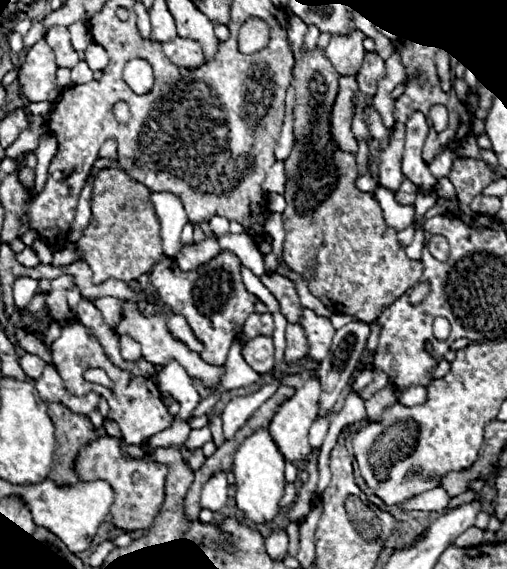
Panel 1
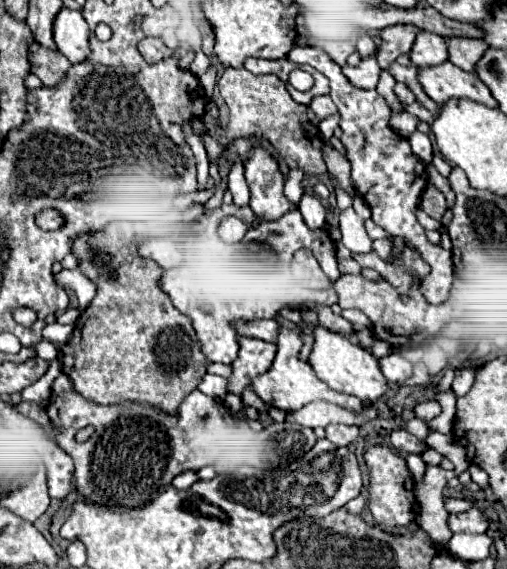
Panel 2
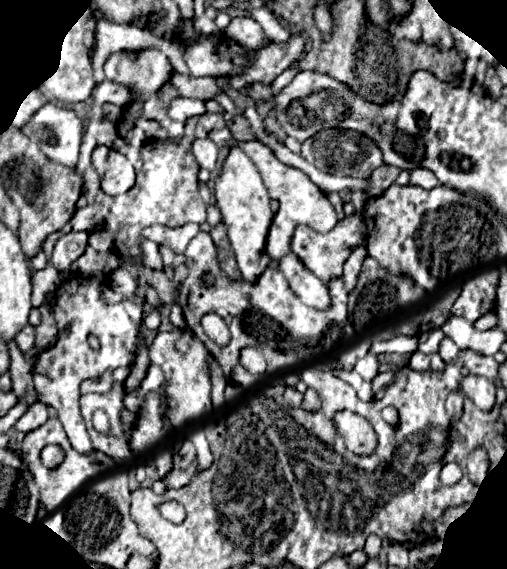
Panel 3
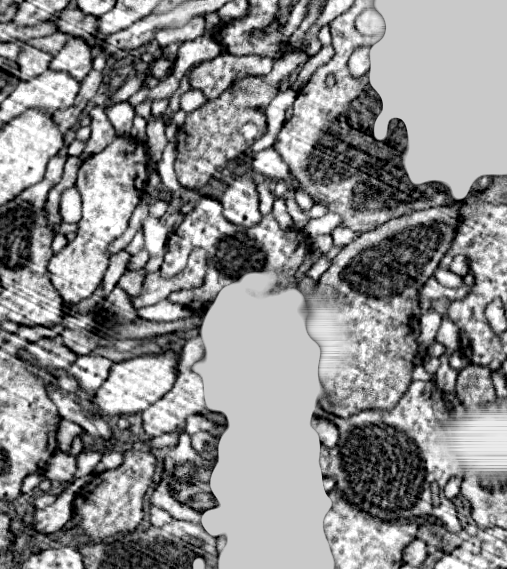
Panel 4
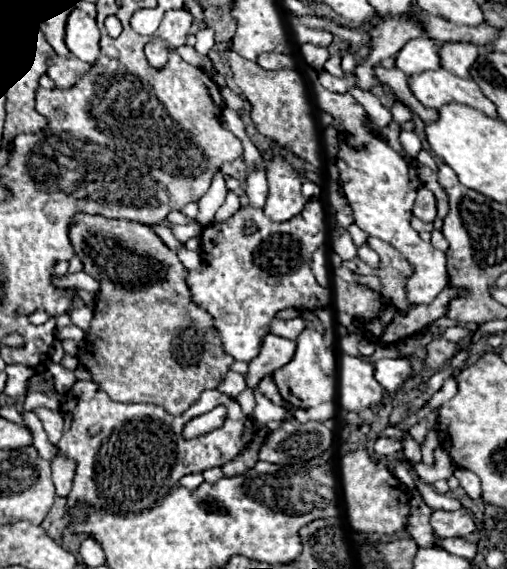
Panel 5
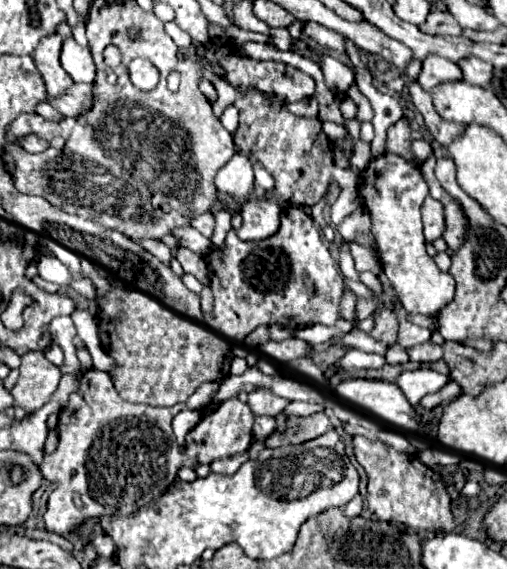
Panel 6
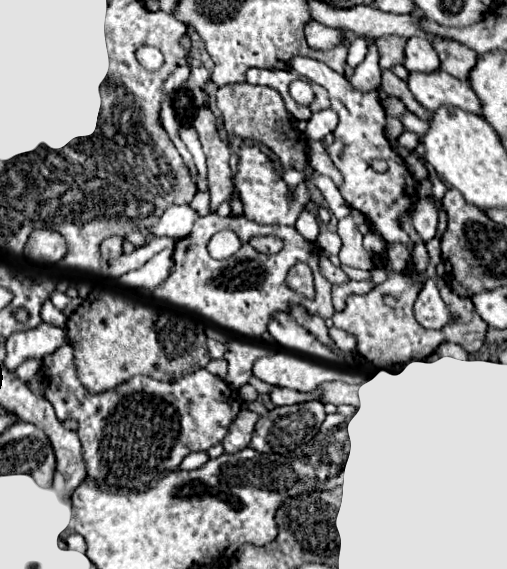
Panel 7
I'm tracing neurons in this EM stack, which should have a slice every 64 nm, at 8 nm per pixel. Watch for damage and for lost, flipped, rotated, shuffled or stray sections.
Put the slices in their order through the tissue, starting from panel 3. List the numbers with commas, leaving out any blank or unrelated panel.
3, 7, 2, 5, 4, 6, 1

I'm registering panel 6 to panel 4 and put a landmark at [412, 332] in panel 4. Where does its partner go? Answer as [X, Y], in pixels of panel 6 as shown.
[98, 321]

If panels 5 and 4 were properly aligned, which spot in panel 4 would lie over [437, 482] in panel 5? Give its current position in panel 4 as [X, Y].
[58, 480]

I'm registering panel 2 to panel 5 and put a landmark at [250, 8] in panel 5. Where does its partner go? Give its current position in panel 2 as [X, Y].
[232, 11]

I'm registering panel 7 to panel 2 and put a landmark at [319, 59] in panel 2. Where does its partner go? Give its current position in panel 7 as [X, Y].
[316, 67]

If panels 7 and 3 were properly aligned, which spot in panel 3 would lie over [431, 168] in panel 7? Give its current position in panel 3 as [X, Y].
[33, 287]

